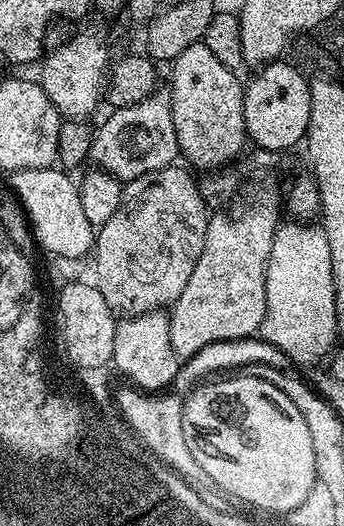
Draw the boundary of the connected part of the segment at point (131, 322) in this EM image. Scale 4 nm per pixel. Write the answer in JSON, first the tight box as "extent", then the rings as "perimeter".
{"extent":[113,310,180,393],"perimeter":[[[161,310],[123,318],[114,328],[113,366],[122,375],[126,374],[125,378],[133,386],[147,393],[158,393],[169,388],[180,366],[180,360],[172,349],[169,318]]]}

